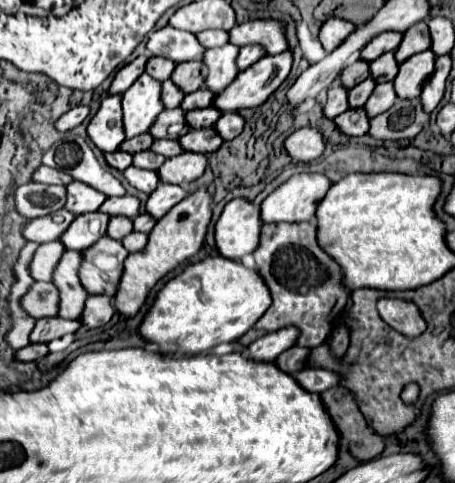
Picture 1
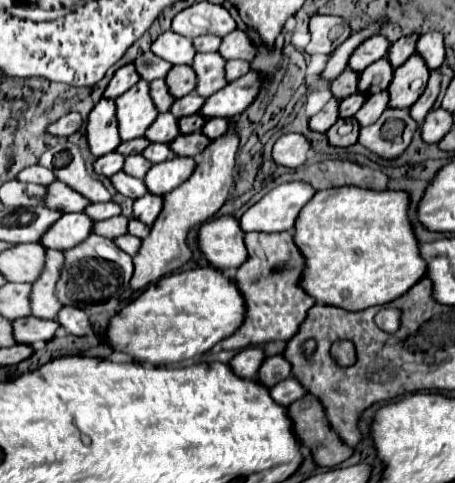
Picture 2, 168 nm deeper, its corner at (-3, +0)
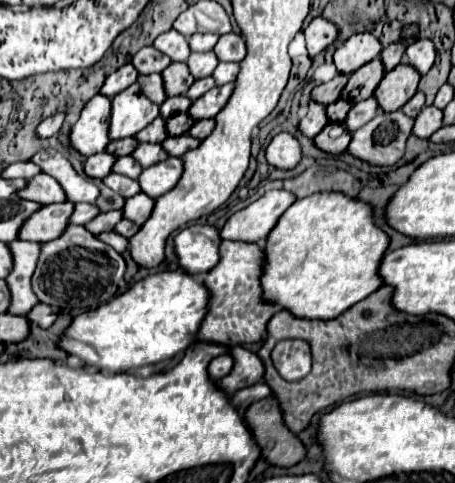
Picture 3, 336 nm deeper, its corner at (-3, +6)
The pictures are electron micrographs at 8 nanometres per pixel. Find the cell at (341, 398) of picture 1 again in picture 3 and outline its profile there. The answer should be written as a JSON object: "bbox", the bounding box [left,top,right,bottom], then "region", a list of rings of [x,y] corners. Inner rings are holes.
{"bbox":[244,396,308,466],"region":[[[276,396],[254,402],[244,414],[256,432],[262,456],[270,460],[270,464],[294,466],[306,458],[308,448],[290,428],[286,428],[284,412],[278,408]]]}

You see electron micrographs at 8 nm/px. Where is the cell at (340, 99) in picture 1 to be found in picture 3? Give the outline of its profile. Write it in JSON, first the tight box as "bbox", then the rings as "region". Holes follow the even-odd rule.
{"bbox":[300,100,330,138],"region":[[[312,100],[310,102],[310,108],[308,108],[308,114],[300,120],[300,130],[308,138],[314,138],[328,122],[330,120],[326,120],[326,106]]]}

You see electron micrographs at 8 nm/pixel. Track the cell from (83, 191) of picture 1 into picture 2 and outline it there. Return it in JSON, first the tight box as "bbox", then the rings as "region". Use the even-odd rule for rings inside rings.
{"bbox":[44,180,90,212],"region":[[[54,180],[50,186],[46,186],[46,196],[44,196],[44,206],[56,212],[84,212],[84,208],[90,202],[82,198],[76,190],[70,190],[64,182]]]}

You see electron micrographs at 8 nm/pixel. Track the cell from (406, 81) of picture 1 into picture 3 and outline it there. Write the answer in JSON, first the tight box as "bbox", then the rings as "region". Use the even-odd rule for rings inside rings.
{"bbox":[374,64,420,112],"region":[[[398,64],[394,70],[386,72],[378,88],[374,90],[374,96],[384,112],[400,110],[402,104],[406,104],[418,90],[420,74],[410,68],[410,64]]]}

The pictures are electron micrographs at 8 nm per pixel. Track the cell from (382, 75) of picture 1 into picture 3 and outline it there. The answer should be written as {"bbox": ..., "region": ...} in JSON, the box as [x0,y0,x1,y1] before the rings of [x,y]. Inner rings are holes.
{"bbox":[346,58,386,100],"region":[[[374,58],[370,60],[370,64],[364,64],[362,68],[358,68],[358,72],[352,72],[350,80],[348,80],[348,86],[346,86],[346,96],[360,88],[360,94],[356,96],[356,100],[366,100],[374,94],[376,86],[380,84],[380,80],[384,78],[386,70],[384,70],[384,64],[380,64],[382,60],[380,58]]]}

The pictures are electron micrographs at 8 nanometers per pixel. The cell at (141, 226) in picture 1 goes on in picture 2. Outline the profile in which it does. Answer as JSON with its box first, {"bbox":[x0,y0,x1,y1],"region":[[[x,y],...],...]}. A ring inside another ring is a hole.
{"bbox":[128,218,150,238],"region":[[[130,218],[130,222],[128,222],[128,232],[130,232],[132,236],[136,236],[136,238],[146,238],[146,234],[150,232],[150,228],[146,228],[146,224],[138,222],[136,218]]]}

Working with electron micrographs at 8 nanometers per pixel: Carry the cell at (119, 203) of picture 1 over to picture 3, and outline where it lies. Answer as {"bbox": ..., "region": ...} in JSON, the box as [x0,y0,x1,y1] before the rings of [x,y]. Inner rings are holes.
{"bbox":[70,202,100,224],"region":[[[80,202],[76,204],[74,208],[74,216],[70,218],[70,224],[88,224],[94,216],[100,214],[100,208],[96,204],[86,204],[86,202]]]}

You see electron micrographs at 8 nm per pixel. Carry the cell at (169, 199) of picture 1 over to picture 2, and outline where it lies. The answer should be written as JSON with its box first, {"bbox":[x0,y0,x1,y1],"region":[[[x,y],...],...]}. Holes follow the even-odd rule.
{"bbox":[134,194,162,226],"region":[[[144,194],[142,198],[134,200],[134,218],[144,222],[146,226],[152,226],[156,216],[162,210],[162,196],[154,196],[154,194]]]}

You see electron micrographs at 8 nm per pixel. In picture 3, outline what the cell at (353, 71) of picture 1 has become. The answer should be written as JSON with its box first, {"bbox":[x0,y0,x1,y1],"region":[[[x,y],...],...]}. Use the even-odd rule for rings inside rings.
{"bbox":[312,74,348,106],"region":[[[338,74],[338,76],[334,76],[330,82],[324,82],[324,84],[316,86],[316,88],[312,90],[312,100],[320,102],[320,104],[324,104],[324,106],[336,102],[336,100],[340,98],[340,94],[342,94],[342,88],[346,86],[346,80],[348,80],[346,74]]]}

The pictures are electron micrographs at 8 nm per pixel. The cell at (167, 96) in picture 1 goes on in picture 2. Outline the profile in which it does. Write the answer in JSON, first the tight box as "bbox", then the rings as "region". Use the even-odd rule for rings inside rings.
{"bbox":[150,80,174,112],"region":[[[164,80],[150,82],[150,96],[152,96],[152,100],[154,100],[154,104],[156,104],[156,108],[160,112],[168,112],[170,106],[172,106],[172,102],[174,102],[174,98],[168,92],[168,86],[166,86]]]}

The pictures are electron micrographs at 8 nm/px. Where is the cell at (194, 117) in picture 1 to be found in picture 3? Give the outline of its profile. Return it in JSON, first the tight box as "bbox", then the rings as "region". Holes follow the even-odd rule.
{"bbox":[166,114,194,136],"region":[[[178,114],[178,116],[172,116],[170,120],[166,120],[166,128],[168,128],[170,136],[186,134],[192,124],[194,124],[194,120],[188,114]]]}

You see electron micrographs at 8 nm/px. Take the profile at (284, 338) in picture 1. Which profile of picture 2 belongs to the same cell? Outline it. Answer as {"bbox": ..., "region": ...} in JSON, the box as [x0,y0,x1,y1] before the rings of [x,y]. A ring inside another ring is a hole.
{"bbox":[230,348,264,380],"region":[[[246,348],[242,352],[238,352],[232,360],[230,360],[230,368],[232,372],[238,376],[238,378],[244,378],[244,380],[250,380],[254,378],[254,374],[258,372],[258,366],[262,364],[264,360],[264,354],[262,350],[258,348]]]}

